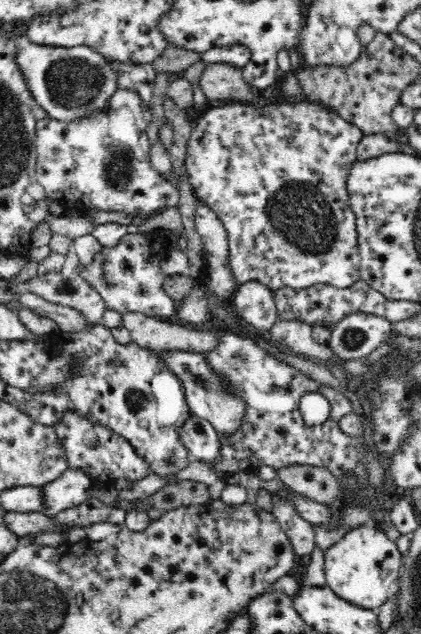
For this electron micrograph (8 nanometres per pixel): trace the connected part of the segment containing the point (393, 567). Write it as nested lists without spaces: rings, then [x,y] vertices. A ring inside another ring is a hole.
[[[373,524],[354,527],[324,553],[326,586],[339,598],[364,609],[385,604],[400,577],[403,556],[395,541],[375,529]]]

